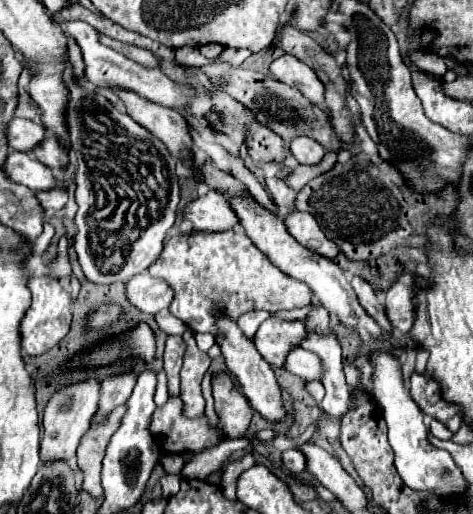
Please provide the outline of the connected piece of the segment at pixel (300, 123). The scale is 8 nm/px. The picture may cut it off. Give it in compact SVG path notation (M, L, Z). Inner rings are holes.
M216 60L208 66L204 66L204 72L208 78L212 78L212 76L228 78L226 94L230 94L236 102L240 102L242 106L252 110L256 120L260 124L268 126L270 130L274 130L284 142L290 142L298 136L308 136L308 138L314 138L316 142L320 142L324 148L330 150L334 128L328 120L328 114L324 110L320 110L316 104L312 104L310 100L306 100L302 96L302 92L298 92L296 86L286 86L284 82L278 82L278 80L274 80L266 74L260 74L260 72L252 72L252 70L244 70L244 68L232 68L224 60Z

